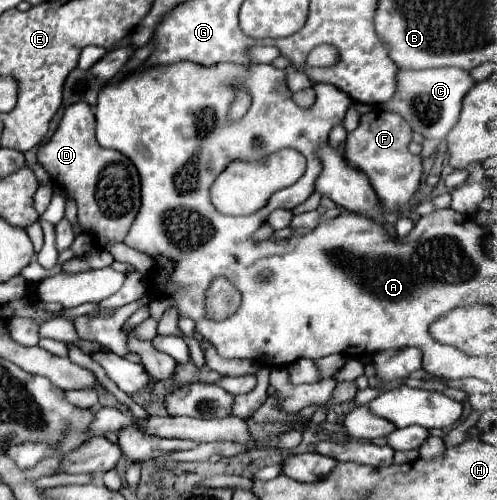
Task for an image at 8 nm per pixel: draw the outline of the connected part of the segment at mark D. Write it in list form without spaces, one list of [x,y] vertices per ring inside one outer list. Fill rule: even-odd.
[[[87,102],[71,104],[53,134],[53,138],[39,146],[37,160],[49,172],[55,184],[63,186],[69,196],[77,202],[79,224],[83,232],[91,234],[99,246],[105,242],[123,242],[127,236],[133,218],[139,212],[139,174],[129,158],[117,150],[105,150],[95,140],[95,116]],[[113,166],[113,186],[105,182],[99,186],[99,180],[105,178],[105,170]]]

